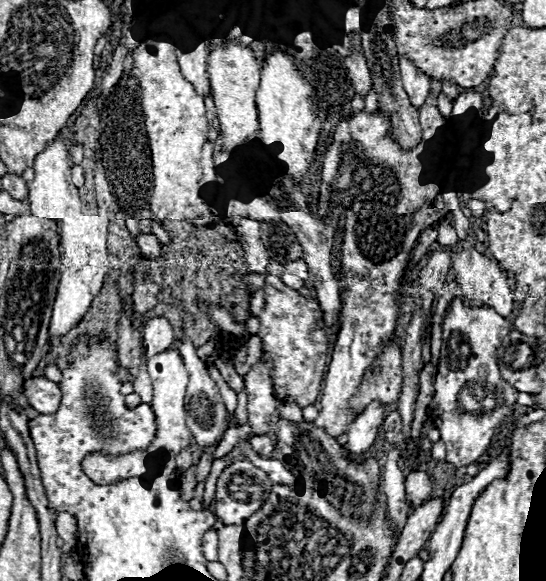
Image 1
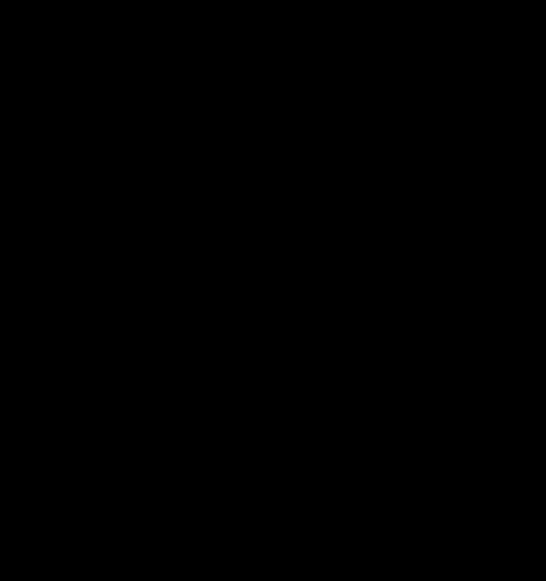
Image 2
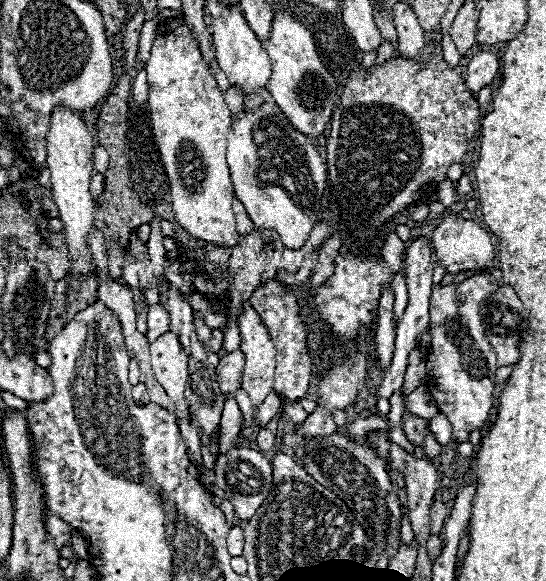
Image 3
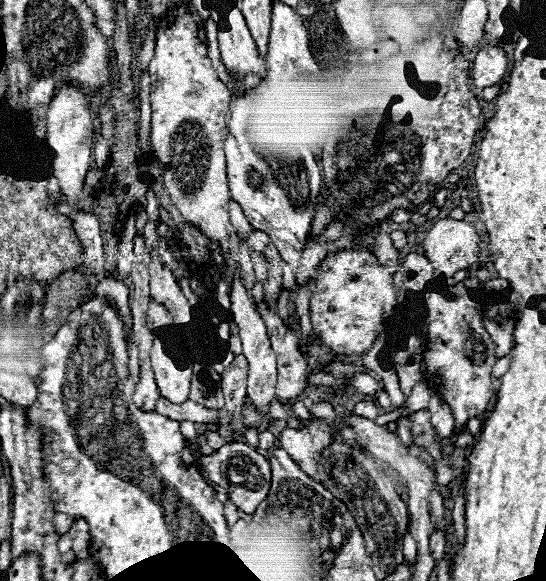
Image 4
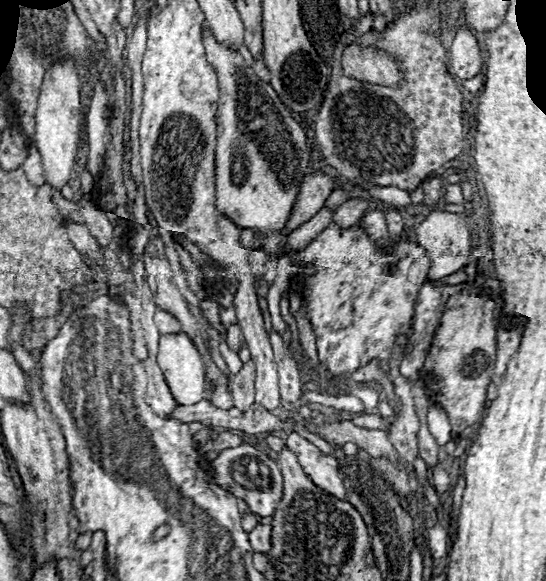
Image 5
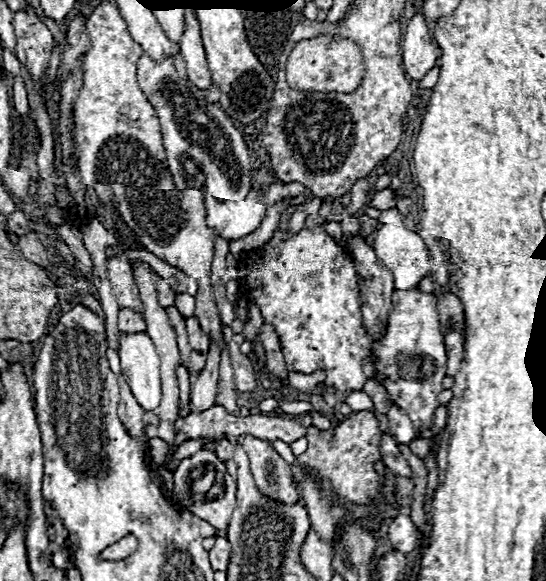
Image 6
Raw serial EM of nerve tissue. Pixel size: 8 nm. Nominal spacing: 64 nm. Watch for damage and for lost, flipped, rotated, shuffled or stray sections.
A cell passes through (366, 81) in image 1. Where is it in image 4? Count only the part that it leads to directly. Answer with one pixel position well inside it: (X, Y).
(354, 13)

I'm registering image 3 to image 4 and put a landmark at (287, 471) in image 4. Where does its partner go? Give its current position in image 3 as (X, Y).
(285, 471)

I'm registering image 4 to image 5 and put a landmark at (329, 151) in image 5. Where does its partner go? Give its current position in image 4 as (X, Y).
(336, 175)

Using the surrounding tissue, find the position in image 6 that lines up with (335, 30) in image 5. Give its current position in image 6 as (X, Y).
(284, 40)

